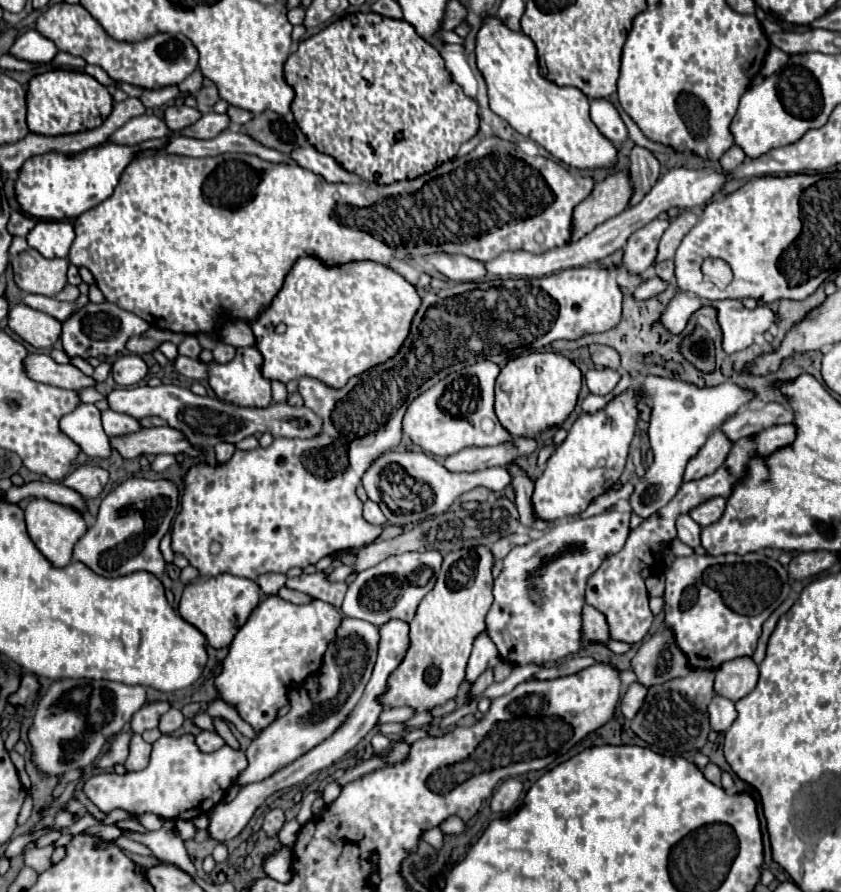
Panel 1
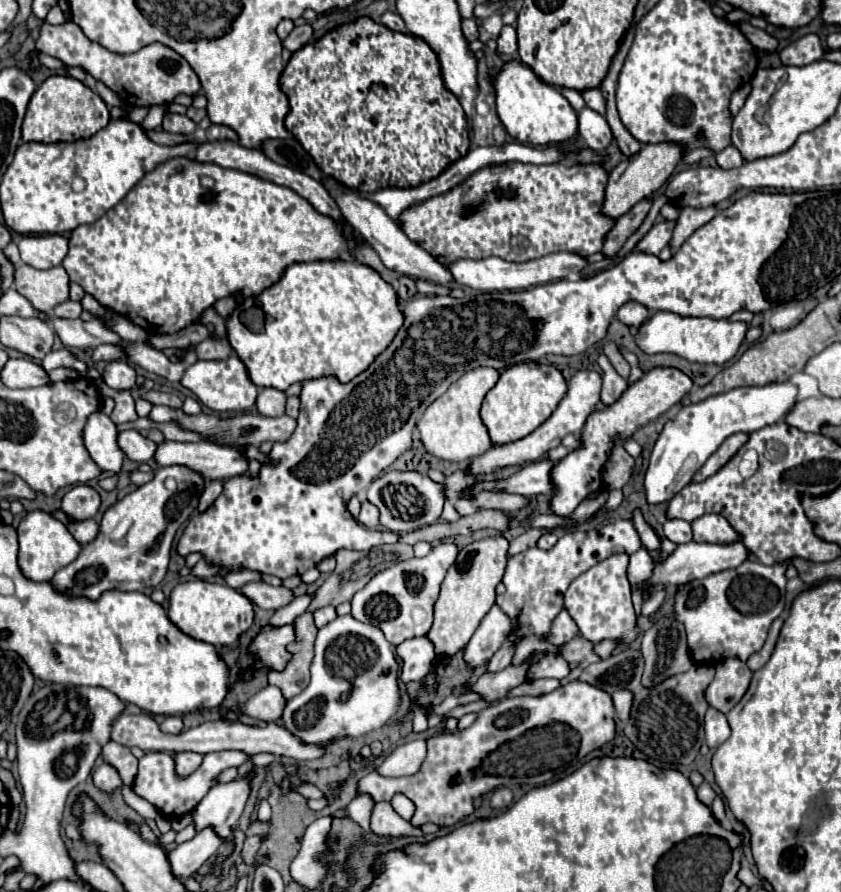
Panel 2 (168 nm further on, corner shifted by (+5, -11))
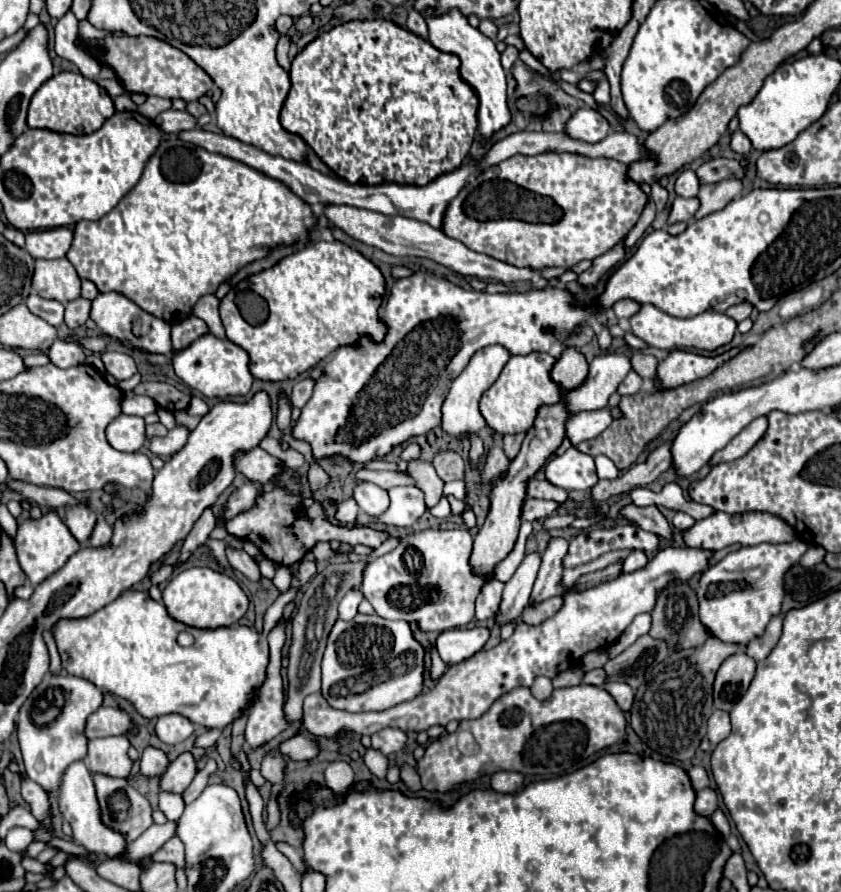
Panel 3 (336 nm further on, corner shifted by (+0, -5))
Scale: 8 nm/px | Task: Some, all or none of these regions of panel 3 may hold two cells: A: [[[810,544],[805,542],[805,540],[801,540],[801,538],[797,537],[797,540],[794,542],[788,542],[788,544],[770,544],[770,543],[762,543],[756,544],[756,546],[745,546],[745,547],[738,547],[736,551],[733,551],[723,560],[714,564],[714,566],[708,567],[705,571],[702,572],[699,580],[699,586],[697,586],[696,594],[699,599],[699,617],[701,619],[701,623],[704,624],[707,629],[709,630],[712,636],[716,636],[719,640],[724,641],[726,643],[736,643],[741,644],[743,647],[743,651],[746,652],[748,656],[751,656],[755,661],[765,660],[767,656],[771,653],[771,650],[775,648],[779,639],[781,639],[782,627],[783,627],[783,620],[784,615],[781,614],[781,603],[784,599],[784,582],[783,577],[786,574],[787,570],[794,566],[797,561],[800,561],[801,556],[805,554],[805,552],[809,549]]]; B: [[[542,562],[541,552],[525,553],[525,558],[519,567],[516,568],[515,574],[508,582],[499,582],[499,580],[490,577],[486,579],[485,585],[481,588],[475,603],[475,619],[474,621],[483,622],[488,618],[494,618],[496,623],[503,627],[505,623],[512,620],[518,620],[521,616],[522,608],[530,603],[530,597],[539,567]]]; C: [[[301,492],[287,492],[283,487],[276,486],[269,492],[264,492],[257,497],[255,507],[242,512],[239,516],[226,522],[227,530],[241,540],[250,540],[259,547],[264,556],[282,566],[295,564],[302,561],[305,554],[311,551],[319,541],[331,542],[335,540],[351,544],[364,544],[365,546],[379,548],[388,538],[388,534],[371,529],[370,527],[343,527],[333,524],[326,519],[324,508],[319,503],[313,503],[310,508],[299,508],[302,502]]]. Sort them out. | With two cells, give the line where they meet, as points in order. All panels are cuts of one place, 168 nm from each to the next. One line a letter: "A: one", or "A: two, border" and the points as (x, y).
A: two, border (780, 614), (776, 614), (766, 624), (761, 634), (755, 636), (745, 648)
B: two, border (504, 583), (499, 607), (494, 617)
C: one

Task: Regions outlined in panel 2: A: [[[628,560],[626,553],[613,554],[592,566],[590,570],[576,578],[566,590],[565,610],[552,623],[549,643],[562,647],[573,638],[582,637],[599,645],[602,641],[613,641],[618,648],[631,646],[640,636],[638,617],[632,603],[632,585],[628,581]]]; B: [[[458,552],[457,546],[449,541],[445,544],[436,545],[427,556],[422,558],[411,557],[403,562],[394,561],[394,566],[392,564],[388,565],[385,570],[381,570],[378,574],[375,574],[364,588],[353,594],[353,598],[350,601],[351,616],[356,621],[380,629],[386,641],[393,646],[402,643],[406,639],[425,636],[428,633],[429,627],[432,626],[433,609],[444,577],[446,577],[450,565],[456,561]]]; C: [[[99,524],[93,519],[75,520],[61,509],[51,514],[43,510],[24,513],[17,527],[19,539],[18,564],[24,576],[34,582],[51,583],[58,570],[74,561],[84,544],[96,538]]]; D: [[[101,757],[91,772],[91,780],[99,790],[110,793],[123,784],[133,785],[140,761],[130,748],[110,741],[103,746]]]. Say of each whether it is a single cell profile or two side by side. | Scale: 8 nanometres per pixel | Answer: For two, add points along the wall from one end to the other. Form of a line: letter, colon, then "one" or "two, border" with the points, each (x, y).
A: two, border (565, 608), (573, 621), (581, 634)
B: one
C: two, border (51, 515), (67, 530), (82, 545)
D: two, border (102, 760), (109, 762), (115, 768), (123, 783)

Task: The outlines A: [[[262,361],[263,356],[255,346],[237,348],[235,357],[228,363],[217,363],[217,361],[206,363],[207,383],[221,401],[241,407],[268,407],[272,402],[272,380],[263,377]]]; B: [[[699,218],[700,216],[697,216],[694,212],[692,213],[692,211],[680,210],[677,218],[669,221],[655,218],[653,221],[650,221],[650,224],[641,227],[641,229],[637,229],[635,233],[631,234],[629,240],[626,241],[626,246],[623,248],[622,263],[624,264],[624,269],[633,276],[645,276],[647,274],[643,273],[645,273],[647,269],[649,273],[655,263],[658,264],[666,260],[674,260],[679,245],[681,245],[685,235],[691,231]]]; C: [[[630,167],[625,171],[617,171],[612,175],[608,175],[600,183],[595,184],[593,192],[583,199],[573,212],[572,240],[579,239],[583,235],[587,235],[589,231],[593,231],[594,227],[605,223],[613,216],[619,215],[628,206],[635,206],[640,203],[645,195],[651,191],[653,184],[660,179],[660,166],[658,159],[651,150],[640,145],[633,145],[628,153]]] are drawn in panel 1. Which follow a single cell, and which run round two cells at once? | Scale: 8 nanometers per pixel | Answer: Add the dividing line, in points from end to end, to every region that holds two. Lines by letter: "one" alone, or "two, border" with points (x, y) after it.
A: one
B: two, border (670, 220), (668, 227), (658, 241), (655, 262)
C: two, border (628, 170), (632, 186), (632, 194), (628, 200), (629, 205)

